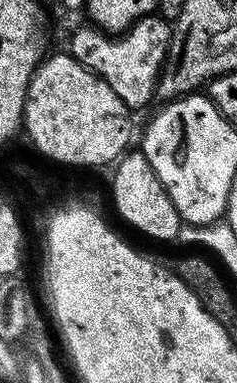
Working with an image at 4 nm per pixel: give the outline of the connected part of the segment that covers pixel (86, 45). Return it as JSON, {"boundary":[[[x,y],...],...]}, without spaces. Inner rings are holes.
{"boundary":[[[160,16],[136,18],[132,26],[122,32],[111,33],[99,29],[94,24],[79,26],[71,34],[71,57],[99,75],[117,92],[117,96],[127,105],[128,110],[138,112],[155,98],[155,85],[159,82],[159,73],[167,61],[171,49],[172,23]]]}

